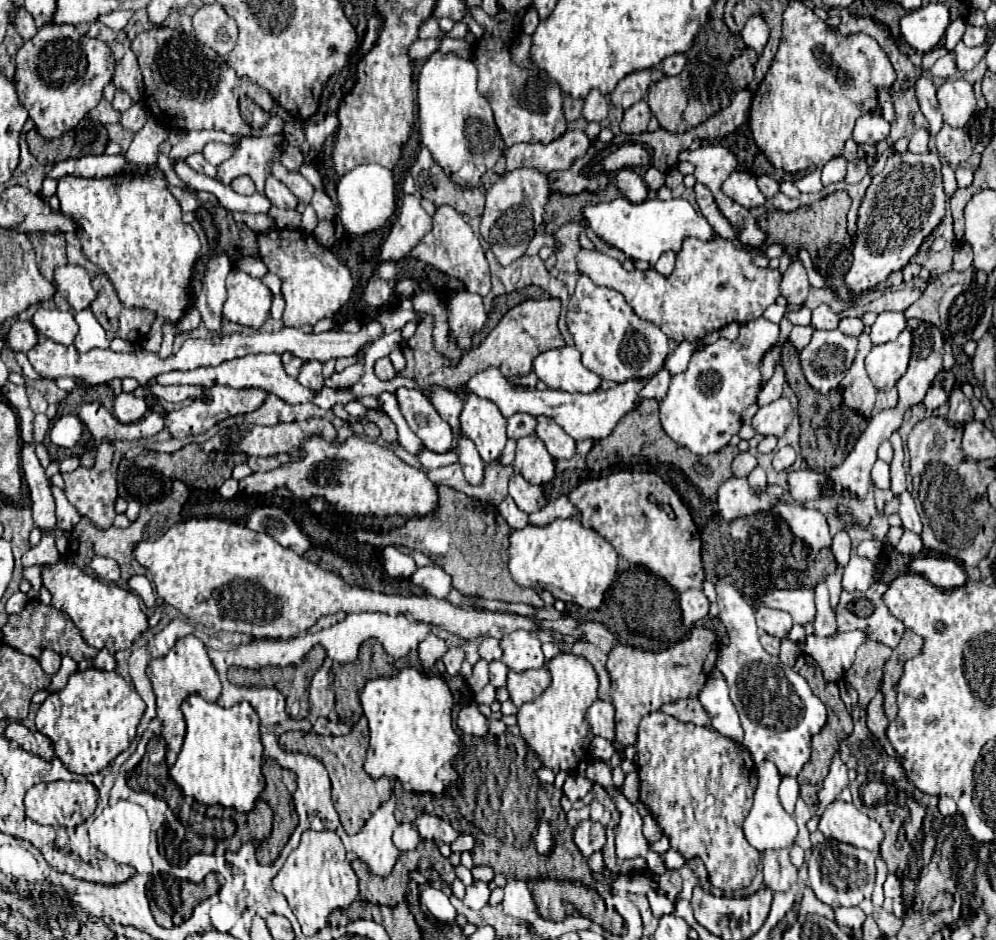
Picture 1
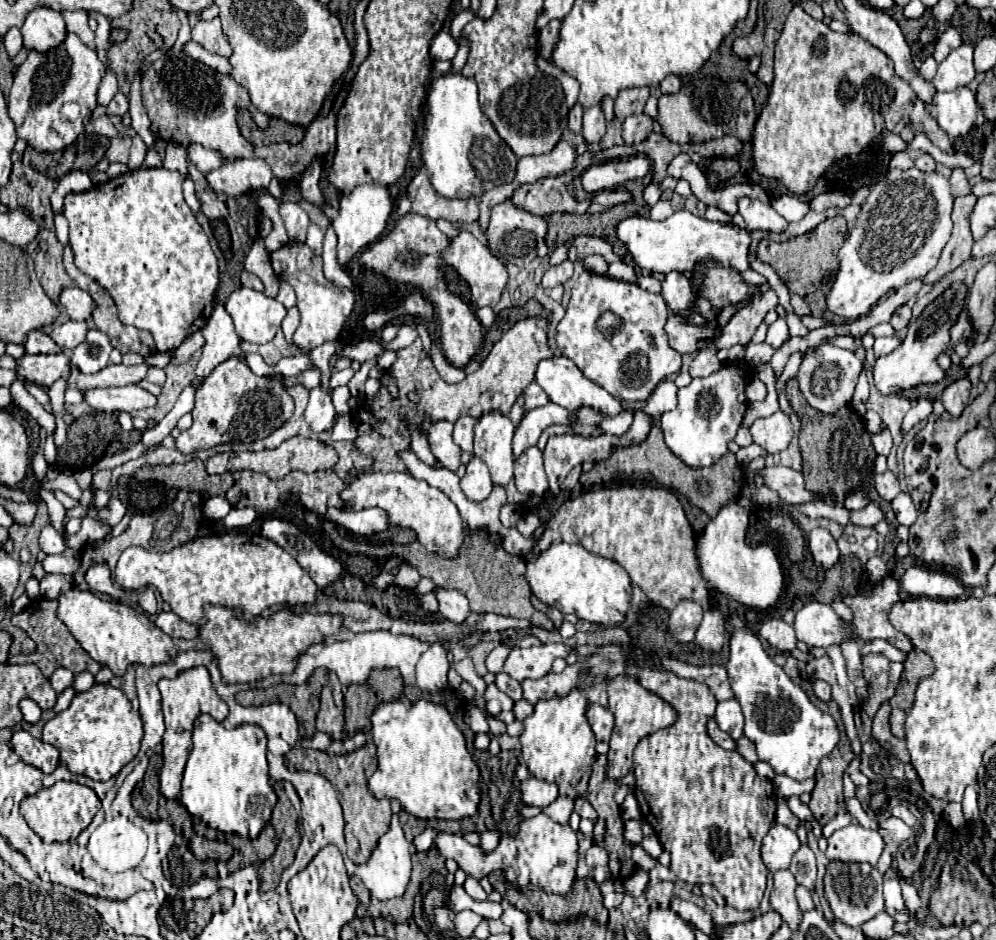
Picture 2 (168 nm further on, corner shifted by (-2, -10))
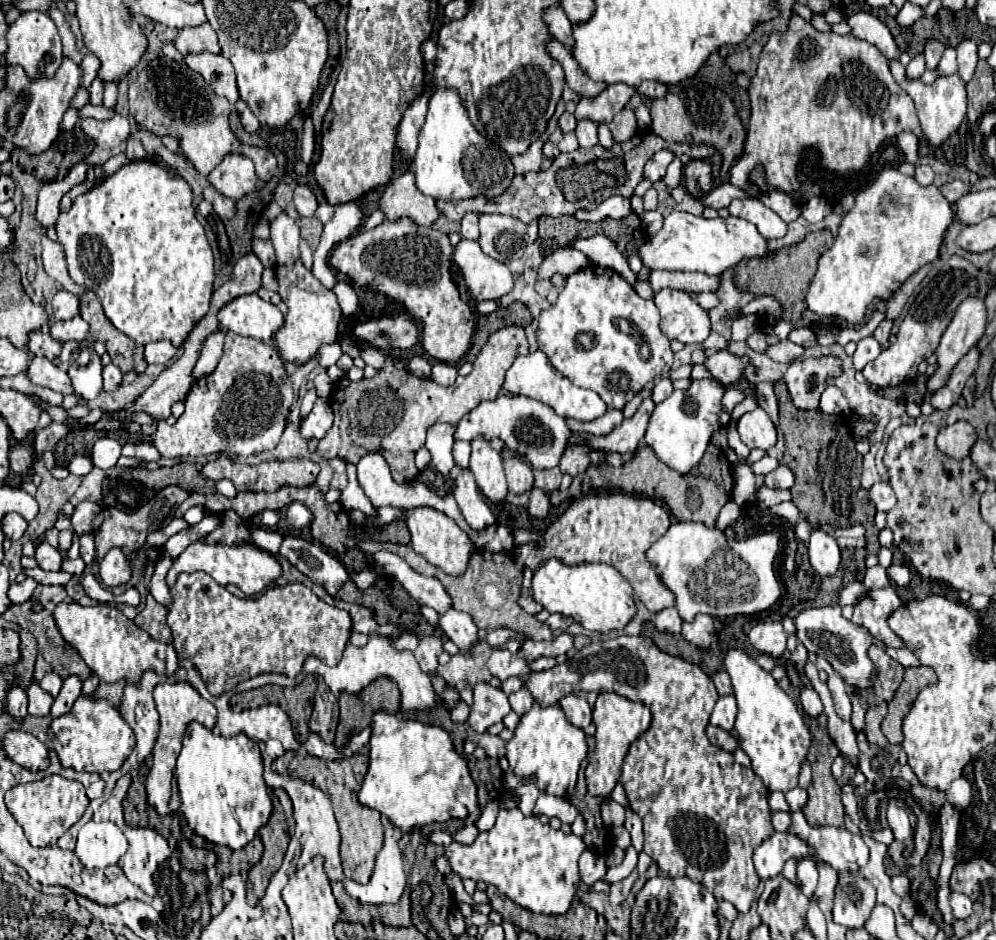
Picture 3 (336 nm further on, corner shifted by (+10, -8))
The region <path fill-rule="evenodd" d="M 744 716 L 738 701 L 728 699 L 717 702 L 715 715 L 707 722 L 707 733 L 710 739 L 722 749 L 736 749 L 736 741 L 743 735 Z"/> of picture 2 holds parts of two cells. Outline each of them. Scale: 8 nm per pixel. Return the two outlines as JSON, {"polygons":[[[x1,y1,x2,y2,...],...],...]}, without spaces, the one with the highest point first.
{"polygons":[[[736,699,717,702,713,719,718,728,731,735,735,742,742,737,745,719]],[[710,718,707,722,707,733,710,739,712,739,716,745,722,747,722,749,727,751,736,749,736,743,734,739,732,739,731,735,728,735,728,733,720,730,713,718]]]}

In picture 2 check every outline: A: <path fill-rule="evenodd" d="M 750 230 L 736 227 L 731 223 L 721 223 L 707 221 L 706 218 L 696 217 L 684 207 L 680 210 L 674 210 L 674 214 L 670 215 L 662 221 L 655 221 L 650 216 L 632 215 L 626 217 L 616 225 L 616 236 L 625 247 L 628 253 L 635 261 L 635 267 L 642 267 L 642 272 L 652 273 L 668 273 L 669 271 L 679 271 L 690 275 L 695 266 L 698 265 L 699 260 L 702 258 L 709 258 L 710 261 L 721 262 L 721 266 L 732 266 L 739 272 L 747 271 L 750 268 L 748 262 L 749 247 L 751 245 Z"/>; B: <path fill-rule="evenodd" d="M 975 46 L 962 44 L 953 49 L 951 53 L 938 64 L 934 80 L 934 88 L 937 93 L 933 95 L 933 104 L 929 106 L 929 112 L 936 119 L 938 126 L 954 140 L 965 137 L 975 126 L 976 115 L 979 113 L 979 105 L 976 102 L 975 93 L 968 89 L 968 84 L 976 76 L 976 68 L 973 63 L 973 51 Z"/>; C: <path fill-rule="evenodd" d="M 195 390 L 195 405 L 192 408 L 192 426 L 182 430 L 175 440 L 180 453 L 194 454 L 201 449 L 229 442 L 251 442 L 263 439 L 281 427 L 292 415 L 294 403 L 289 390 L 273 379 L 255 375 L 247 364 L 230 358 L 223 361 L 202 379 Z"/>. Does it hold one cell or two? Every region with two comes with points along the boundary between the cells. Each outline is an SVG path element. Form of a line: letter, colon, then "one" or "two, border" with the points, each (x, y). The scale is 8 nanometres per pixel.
A: one
B: two, border (966, 86), (957, 86), (952, 90), (937, 92)
C: one

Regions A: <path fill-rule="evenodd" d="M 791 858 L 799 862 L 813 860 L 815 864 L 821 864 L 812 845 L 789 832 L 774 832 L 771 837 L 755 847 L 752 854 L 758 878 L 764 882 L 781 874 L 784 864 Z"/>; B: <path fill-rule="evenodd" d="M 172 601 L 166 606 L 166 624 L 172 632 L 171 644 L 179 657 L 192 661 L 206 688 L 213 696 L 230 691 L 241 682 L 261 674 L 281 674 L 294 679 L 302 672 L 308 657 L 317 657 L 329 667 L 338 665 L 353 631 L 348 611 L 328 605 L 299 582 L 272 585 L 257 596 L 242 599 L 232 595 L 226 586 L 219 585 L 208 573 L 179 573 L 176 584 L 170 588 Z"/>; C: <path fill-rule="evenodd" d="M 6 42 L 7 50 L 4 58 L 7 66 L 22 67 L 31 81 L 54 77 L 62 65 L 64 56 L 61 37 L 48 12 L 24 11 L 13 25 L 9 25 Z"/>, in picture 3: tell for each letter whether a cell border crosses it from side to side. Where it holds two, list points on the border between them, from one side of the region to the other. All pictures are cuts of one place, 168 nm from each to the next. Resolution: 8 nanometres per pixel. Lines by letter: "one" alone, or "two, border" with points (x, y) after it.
A: one
B: one
C: one

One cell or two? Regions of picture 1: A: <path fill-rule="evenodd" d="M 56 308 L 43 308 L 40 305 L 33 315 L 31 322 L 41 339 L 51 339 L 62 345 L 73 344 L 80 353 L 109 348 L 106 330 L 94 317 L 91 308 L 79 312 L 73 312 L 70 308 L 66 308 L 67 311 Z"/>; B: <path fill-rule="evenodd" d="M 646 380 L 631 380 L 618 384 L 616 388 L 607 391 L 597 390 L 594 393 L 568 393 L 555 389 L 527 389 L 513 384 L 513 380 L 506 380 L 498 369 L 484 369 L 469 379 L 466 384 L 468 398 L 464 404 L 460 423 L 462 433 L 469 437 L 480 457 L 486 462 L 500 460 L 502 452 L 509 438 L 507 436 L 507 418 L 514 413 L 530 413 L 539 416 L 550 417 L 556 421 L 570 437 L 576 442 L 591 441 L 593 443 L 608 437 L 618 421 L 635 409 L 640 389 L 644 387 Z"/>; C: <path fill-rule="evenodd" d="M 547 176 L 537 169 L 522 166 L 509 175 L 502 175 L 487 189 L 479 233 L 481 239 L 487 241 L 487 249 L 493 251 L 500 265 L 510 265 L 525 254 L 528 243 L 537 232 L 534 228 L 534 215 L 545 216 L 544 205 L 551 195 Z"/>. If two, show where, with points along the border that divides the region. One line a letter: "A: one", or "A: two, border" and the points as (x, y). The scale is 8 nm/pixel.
A: two, border (75, 312), (73, 318), (78, 329), (73, 343)
B: two, border (469, 393), (471, 391), (475, 392), (483, 398), (488, 398), (507, 417)
C: one

